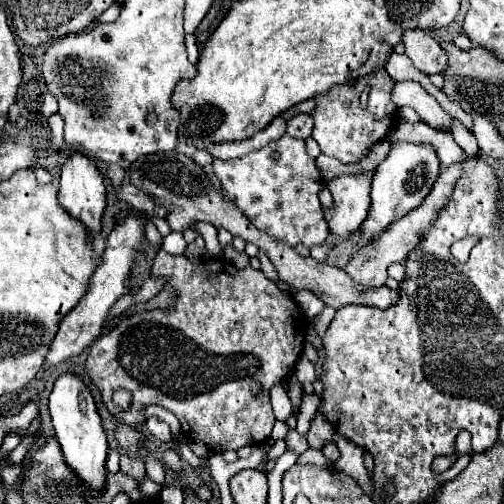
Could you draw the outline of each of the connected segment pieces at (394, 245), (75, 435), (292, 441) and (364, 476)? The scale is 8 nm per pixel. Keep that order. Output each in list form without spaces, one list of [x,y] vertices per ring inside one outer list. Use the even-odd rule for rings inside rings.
[[[457,161],[457,163],[449,165],[449,167],[443,167],[443,169],[439,171],[437,183],[433,185],[431,193],[423,199],[423,203],[421,203],[419,207],[415,207],[415,209],[413,209],[409,215],[405,215],[403,219],[399,219],[397,223],[393,223],[393,225],[381,235],[381,239],[377,239],[377,241],[371,243],[371,245],[363,245],[363,247],[357,251],[357,255],[349,261],[349,265],[345,267],[345,273],[349,273],[349,275],[351,275],[359,285],[363,285],[363,287],[379,287],[379,285],[383,285],[385,279],[387,279],[387,267],[389,267],[391,263],[397,263],[397,261],[405,261],[405,259],[407,259],[409,251],[419,243],[419,239],[421,239],[419,235],[423,235],[423,233],[425,233],[425,227],[427,227],[429,223],[433,223],[433,219],[437,219],[441,207],[445,207],[445,203],[449,201],[449,195],[453,195],[453,187],[455,187],[457,179],[461,177],[461,165],[463,165],[463,161]]]
[[[63,373],[49,395],[49,413],[53,419],[55,435],[59,439],[65,461],[73,471],[83,479],[83,483],[91,489],[91,495],[99,495],[105,485],[105,457],[107,457],[107,437],[101,427],[101,417],[95,405],[95,397],[87,383],[77,373]]]
[[[291,431],[291,433],[285,437],[285,441],[287,441],[287,447],[295,449],[297,453],[303,453],[303,451],[309,449],[309,443],[307,443],[305,435],[299,435],[297,431]]]
[[[335,433],[333,441],[335,441],[335,445],[337,445],[339,453],[341,453],[341,457],[333,463],[333,467],[347,473],[347,475],[351,475],[361,487],[369,489],[369,485],[371,485],[369,479],[371,477],[369,477],[369,473],[367,473],[367,469],[363,465],[363,449],[357,447],[353,441],[345,439],[339,433]]]

